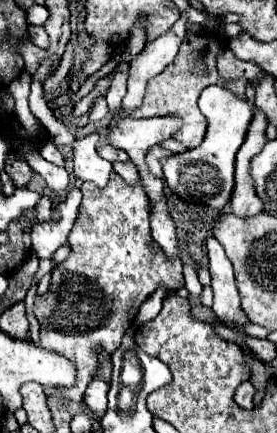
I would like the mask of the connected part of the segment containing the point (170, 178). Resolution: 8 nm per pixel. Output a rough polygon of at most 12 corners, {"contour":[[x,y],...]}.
{"contour":[[218,85],[198,105],[196,149],[162,159],[186,203],[222,209],[254,105]]}

